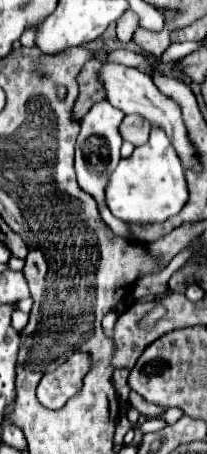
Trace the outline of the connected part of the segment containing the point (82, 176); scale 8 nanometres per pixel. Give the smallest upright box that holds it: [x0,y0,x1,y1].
[74,101,124,205]

